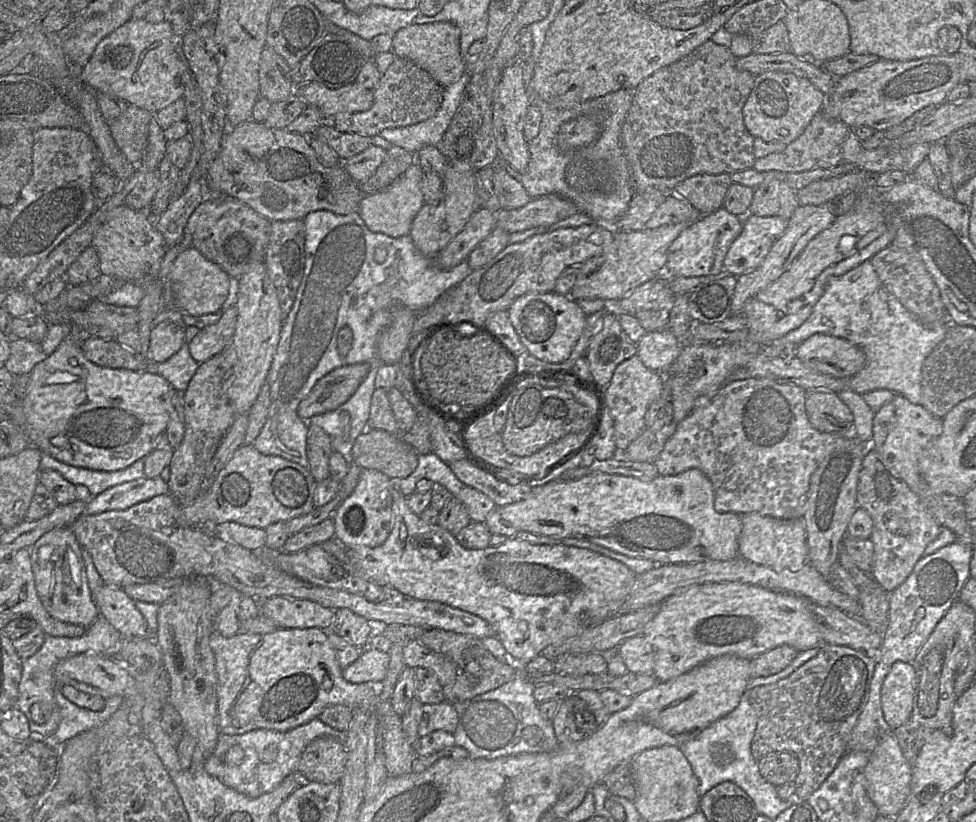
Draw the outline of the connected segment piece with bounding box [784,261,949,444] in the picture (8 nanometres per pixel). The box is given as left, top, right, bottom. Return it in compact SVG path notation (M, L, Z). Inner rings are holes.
M865 261L841 276L830 278L809 317L799 327L788 332L784 339L792 346L792 351L795 346L815 334L848 340L864 351L866 361L863 368L848 379L848 389L837 394L852 412L854 437L864 444L871 444L875 412L868 406L862 394L876 389L886 389L904 396L913 404L921 404L921 378L924 361L945 338L948 328L949 324L927 327L886 289L871 262Z

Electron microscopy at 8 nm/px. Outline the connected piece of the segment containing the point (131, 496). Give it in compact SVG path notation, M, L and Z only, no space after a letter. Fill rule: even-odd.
M160 476L156 478L142 477L129 482L124 482L113 486L102 493L92 497L87 503L86 508L83 511L85 515L99 514L105 511L111 510L124 510L137 503L147 501L155 496L168 494L169 486L167 481L162 479Z

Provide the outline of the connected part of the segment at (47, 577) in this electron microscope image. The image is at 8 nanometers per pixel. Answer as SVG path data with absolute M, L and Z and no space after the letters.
M69 526L41 536L30 547L30 558L35 588L46 611L59 621L89 627L100 612L89 588L82 547Z

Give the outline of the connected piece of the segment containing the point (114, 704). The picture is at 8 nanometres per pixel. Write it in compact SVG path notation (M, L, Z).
M59 686L56 687L54 694L61 715L59 726L51 737L55 744L64 744L77 734L102 725L123 701L123 696L112 696L105 699L102 710L92 711L79 707L68 700L61 693Z

